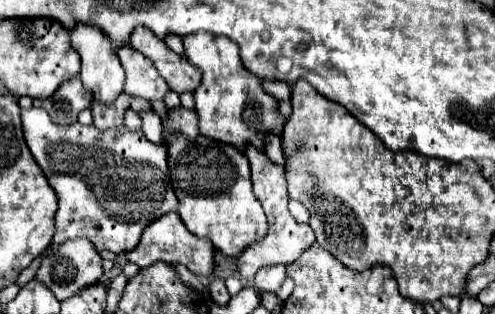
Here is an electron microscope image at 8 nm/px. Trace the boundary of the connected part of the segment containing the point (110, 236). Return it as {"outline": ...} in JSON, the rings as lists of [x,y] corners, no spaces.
{"outline":[[[42,108],[22,110],[22,128],[24,140],[34,156],[34,160],[44,170],[50,186],[58,196],[58,212],[56,212],[56,234],[52,244],[62,244],[66,240],[88,238],[94,248],[110,250],[114,254],[134,250],[140,242],[144,228],[158,220],[160,216],[178,210],[178,198],[172,190],[170,172],[168,172],[168,150],[164,144],[152,144],[138,130],[132,132],[126,126],[96,130],[96,126],[84,126],[80,122],[72,124],[54,124],[50,114]]]}

